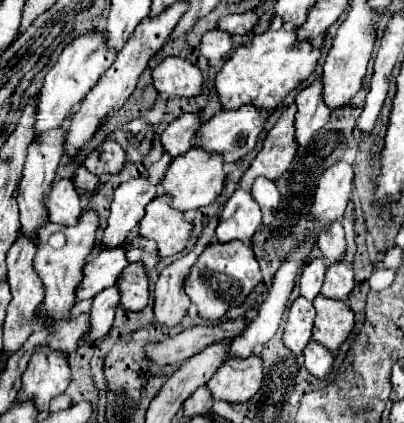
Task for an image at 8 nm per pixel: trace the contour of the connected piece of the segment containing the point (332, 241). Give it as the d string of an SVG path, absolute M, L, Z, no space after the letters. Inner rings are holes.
M333 223L333 227L327 231L323 229L323 235L317 237L317 245L323 251L325 259L331 261L343 261L345 255L345 233L341 223Z

